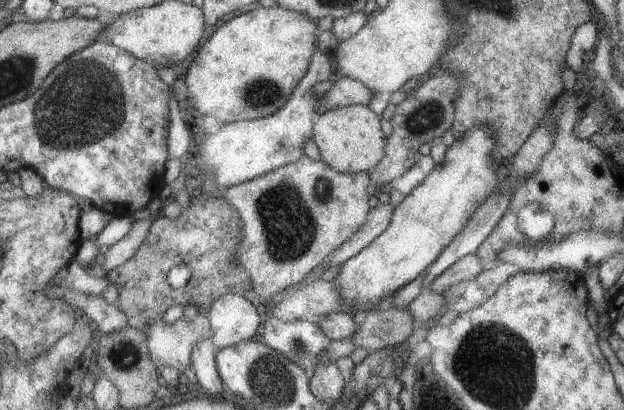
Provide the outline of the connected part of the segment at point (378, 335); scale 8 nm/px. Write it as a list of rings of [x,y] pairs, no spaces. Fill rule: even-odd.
[[[389,307],[385,310],[370,310],[357,317],[357,330],[350,341],[353,346],[361,346],[369,352],[387,346],[402,344],[416,327],[415,320],[407,308]]]

